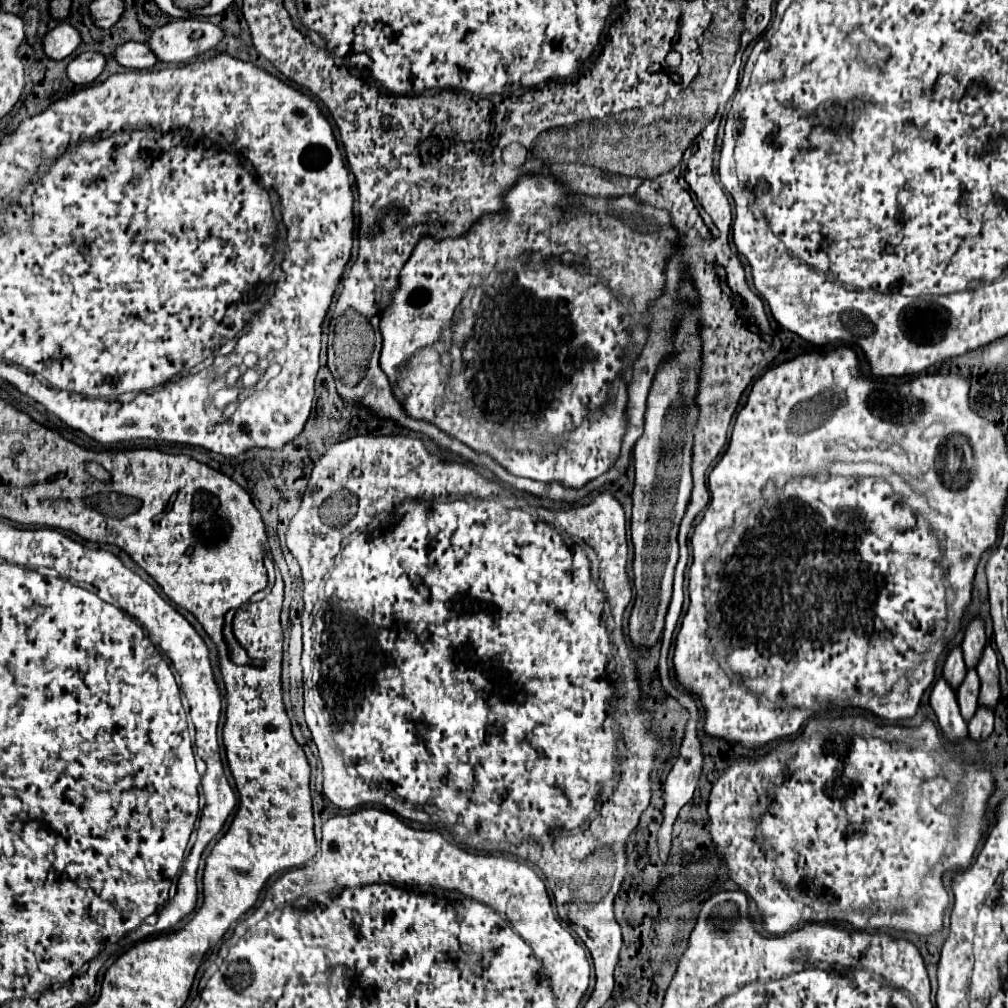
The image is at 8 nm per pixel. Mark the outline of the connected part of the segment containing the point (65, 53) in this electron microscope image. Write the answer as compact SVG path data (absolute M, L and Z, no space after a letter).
M67 23L51 29L43 39L43 49L51 59L65 59L81 45L81 33Z

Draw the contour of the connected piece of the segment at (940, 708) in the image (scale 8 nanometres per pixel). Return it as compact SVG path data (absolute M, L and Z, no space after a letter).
M943 677L935 681L929 703L937 715L941 731L949 741L957 741L967 735L967 721L959 713L955 689Z

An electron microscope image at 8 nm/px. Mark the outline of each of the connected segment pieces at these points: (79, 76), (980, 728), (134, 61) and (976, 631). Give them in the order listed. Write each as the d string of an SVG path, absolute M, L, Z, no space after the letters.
M81 53L69 63L67 75L77 85L89 85L103 73L105 63L107 59L101 53Z
M977 707L977 713L969 721L969 735L973 739L987 739L993 731L993 711Z
M125 43L115 51L115 59L119 65L127 69L151 69L157 63L153 51L145 43Z
M979 615L969 619L961 647L963 647L963 655L965 655L965 665L975 667L981 657L981 651L985 647L985 623Z

